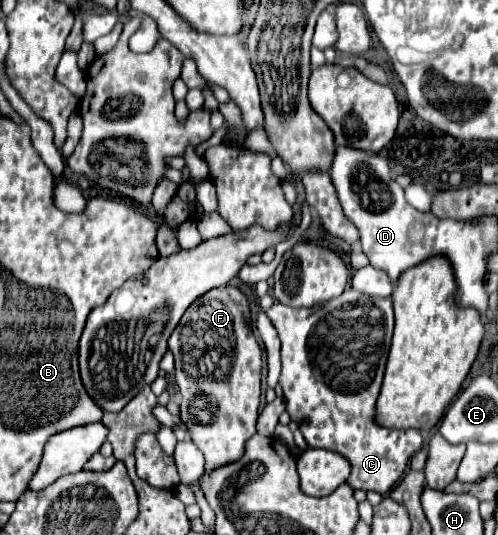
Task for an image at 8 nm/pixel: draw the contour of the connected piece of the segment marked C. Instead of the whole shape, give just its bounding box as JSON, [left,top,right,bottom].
[265,289,423,493]

